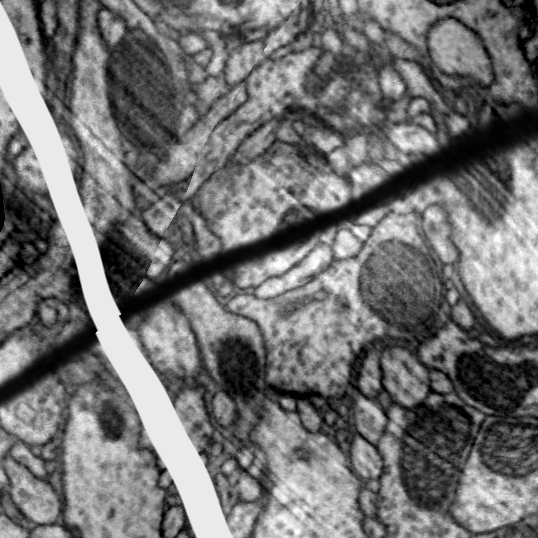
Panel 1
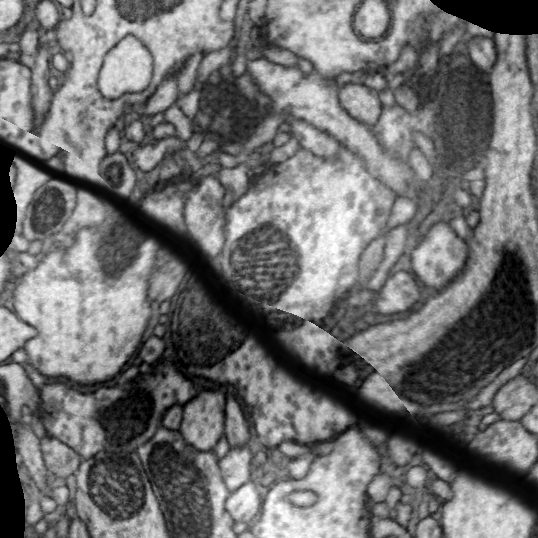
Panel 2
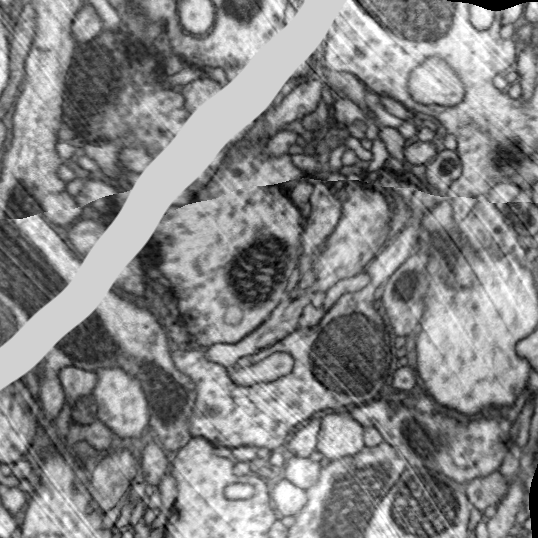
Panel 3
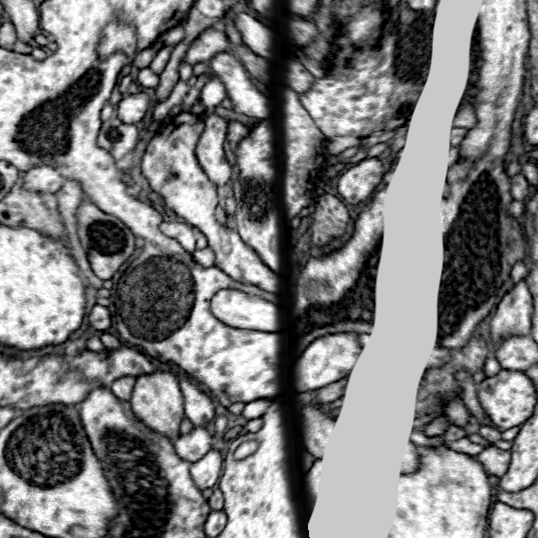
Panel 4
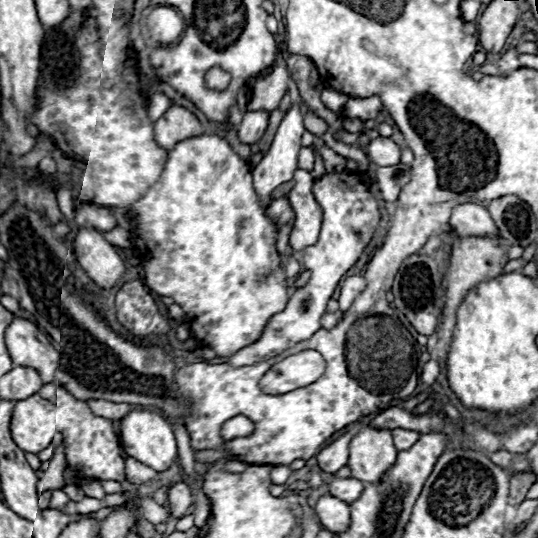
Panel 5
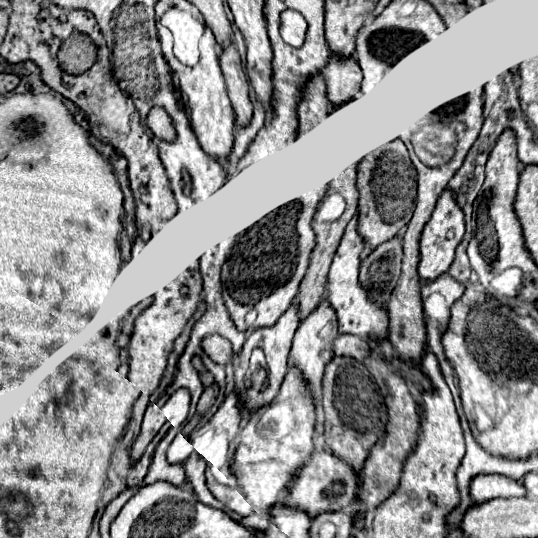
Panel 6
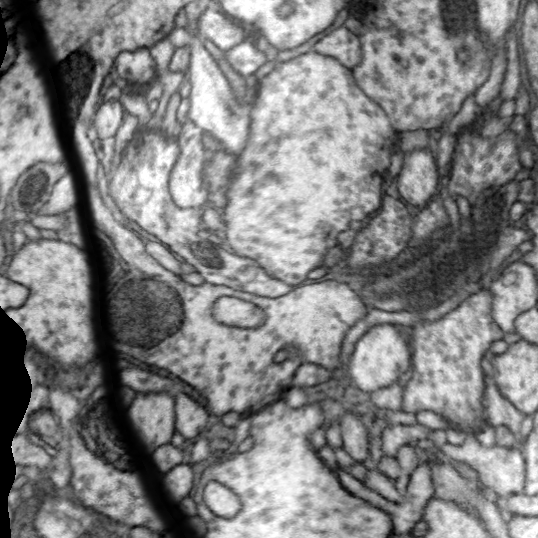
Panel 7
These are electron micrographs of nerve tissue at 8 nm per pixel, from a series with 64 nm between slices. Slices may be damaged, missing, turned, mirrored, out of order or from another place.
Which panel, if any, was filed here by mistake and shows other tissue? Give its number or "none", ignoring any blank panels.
6

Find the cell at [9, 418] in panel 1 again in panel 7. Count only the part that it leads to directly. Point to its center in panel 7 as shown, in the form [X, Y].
[521, 376]

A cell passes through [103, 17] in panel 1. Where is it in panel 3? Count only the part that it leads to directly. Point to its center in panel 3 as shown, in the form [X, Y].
[86, 24]

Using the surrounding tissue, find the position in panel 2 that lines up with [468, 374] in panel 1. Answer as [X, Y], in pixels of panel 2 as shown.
[147, 406]

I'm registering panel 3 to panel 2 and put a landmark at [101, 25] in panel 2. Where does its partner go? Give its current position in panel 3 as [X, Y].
[466, 43]

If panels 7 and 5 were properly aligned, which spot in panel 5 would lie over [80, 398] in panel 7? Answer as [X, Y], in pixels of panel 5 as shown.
[493, 459]

